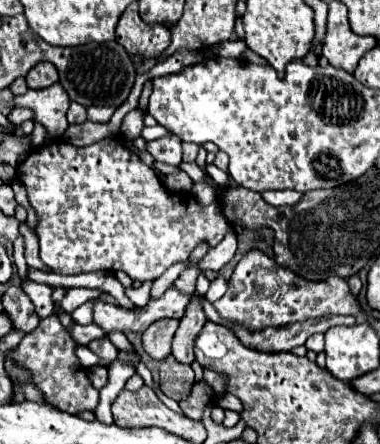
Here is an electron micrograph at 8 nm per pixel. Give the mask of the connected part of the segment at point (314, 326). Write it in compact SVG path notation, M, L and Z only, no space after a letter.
M205 298L201 300L201 308L203 308L209 322L223 324L223 326L231 328L235 332L235 336L247 348L255 348L255 350L261 350L261 352L287 352L295 346L305 344L305 340L315 332L323 334L333 326L351 326L351 324L355 324L353 316L323 316L323 318L315 318L315 320L293 322L293 324L287 324L283 328L265 328L261 332L259 330L249 332L247 328L241 328L239 324L223 320L219 316L219 312L213 308L213 304L207 302Z

